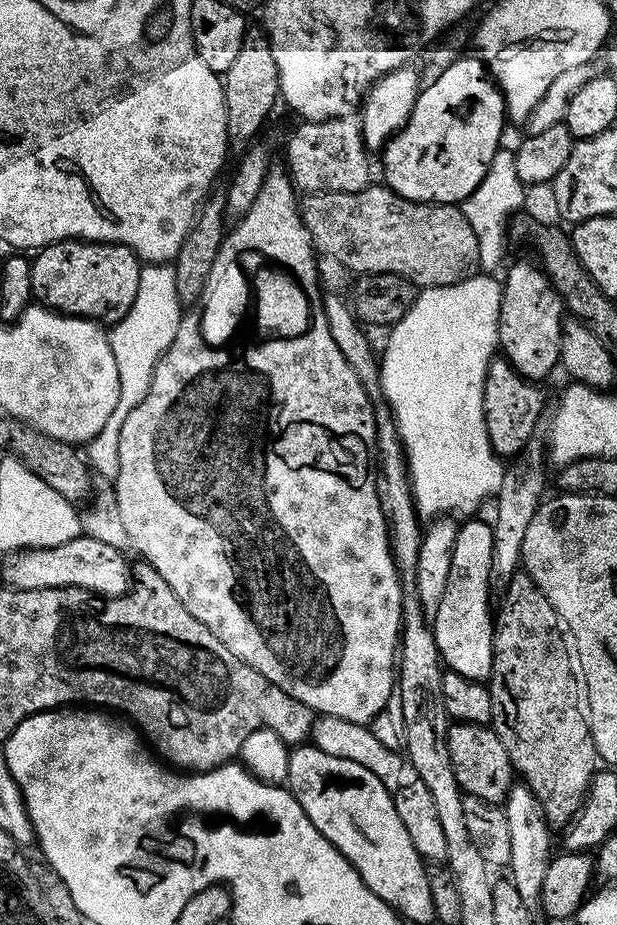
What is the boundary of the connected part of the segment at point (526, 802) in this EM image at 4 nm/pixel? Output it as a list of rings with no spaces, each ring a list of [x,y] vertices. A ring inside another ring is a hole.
[[[523,782],[513,783],[502,809],[510,832],[510,860],[506,868],[508,872],[512,871],[510,879],[524,905],[535,909],[540,902],[542,878],[546,878],[550,853],[553,851],[552,840],[548,837],[550,826],[544,819],[544,811],[534,798],[534,794]]]

